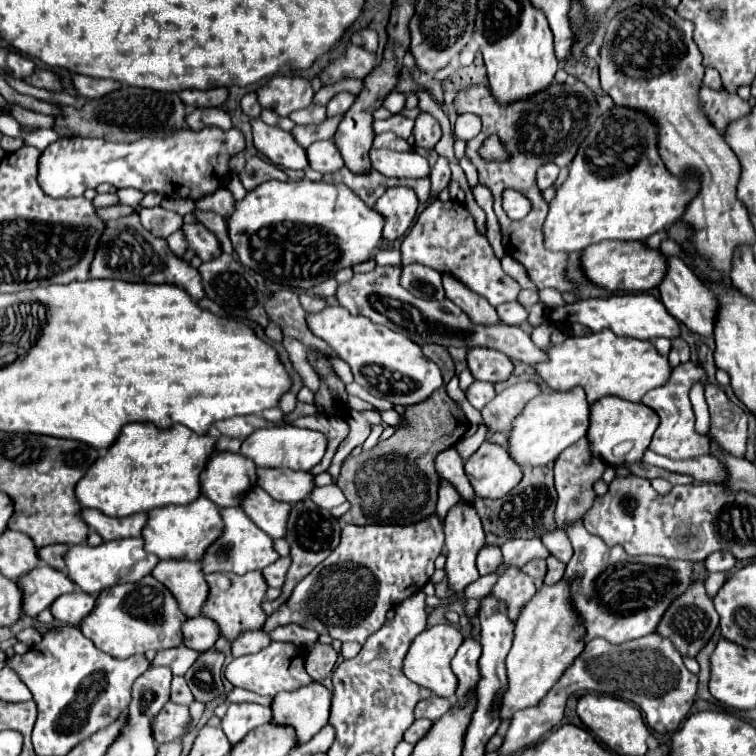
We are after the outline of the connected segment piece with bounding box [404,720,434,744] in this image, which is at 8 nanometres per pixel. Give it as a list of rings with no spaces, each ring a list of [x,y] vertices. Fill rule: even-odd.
[[[416,720],[416,722],[406,730],[404,740],[410,742],[410,744],[416,744],[416,742],[426,734],[426,730],[432,728],[432,724],[434,724],[434,722],[430,722],[430,720]]]

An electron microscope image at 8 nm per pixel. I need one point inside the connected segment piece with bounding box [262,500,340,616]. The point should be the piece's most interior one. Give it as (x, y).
(312, 533)

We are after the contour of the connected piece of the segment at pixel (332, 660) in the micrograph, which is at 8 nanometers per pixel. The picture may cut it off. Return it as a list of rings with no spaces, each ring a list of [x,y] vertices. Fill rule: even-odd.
[[[312,644],[306,652],[306,670],[316,682],[322,682],[326,676],[332,674],[338,662],[338,652],[330,644]]]

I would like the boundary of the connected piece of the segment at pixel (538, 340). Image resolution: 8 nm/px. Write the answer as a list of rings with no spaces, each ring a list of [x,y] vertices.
[[[544,321],[541,325],[533,327],[531,340],[540,348],[546,347],[550,343],[550,336],[554,330],[554,325],[549,321]]]

